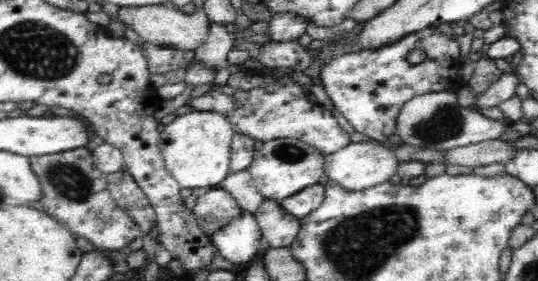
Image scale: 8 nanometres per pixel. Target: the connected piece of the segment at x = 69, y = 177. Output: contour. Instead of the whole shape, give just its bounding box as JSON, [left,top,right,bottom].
[29,147,142,250]

